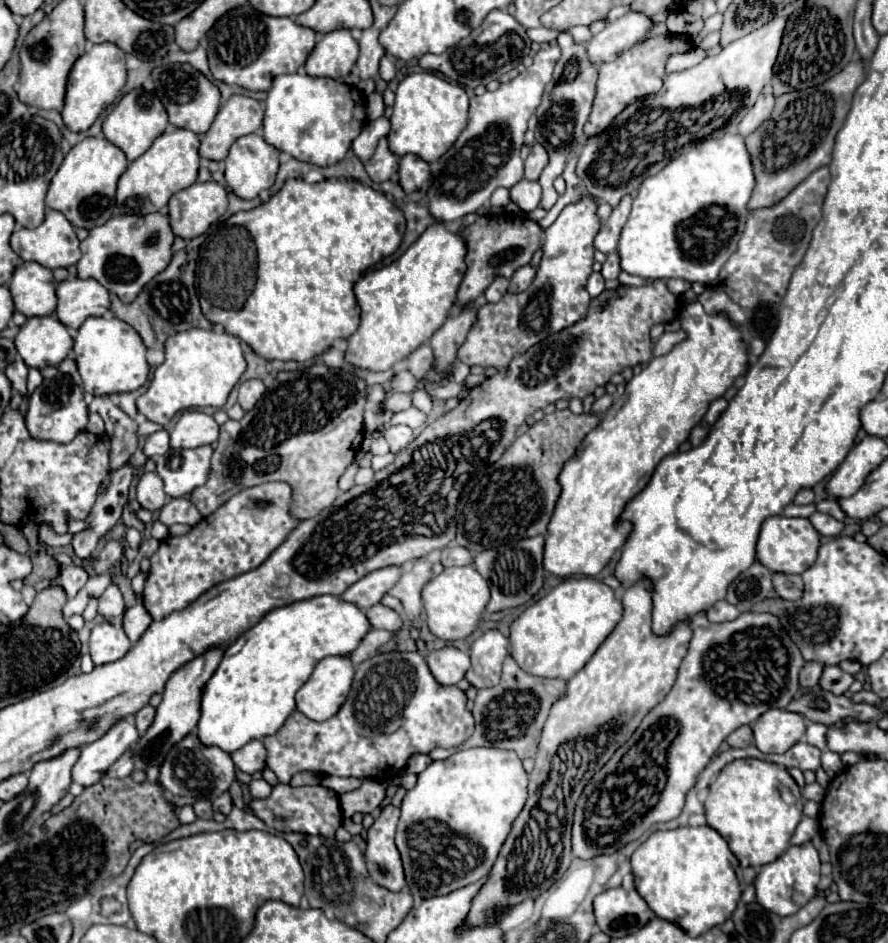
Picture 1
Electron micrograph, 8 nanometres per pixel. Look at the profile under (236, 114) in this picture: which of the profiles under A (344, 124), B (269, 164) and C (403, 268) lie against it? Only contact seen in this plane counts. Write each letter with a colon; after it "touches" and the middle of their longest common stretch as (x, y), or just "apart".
A: touches (263, 116)
B: touches (237, 139)
C: apart

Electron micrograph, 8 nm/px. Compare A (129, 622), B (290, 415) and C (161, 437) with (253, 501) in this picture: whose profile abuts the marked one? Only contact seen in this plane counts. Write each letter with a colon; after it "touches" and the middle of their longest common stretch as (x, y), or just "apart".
A: touches (147, 611)
B: touches (257, 485)
C: apart

